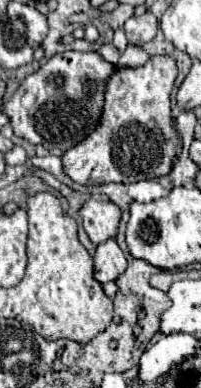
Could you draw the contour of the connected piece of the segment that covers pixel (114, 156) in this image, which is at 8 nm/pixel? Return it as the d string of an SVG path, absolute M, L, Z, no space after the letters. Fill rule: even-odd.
M153 55L141 67L115 69L105 81L105 99L99 125L61 157L65 175L81 185L131 185L143 179L159 179L169 175L183 145L171 117L171 91L175 79L177 63L171 55Z

